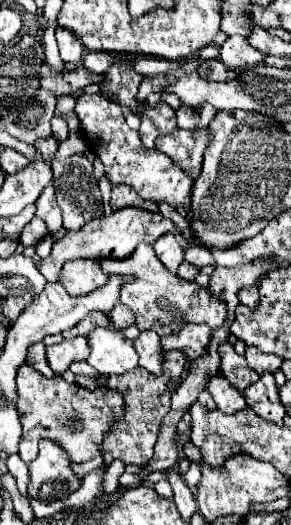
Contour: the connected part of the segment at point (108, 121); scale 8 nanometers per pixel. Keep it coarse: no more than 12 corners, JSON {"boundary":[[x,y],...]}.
{"boundary":[[77,98],[81,130],[111,186],[185,204],[193,178],[141,144],[117,102]]}

